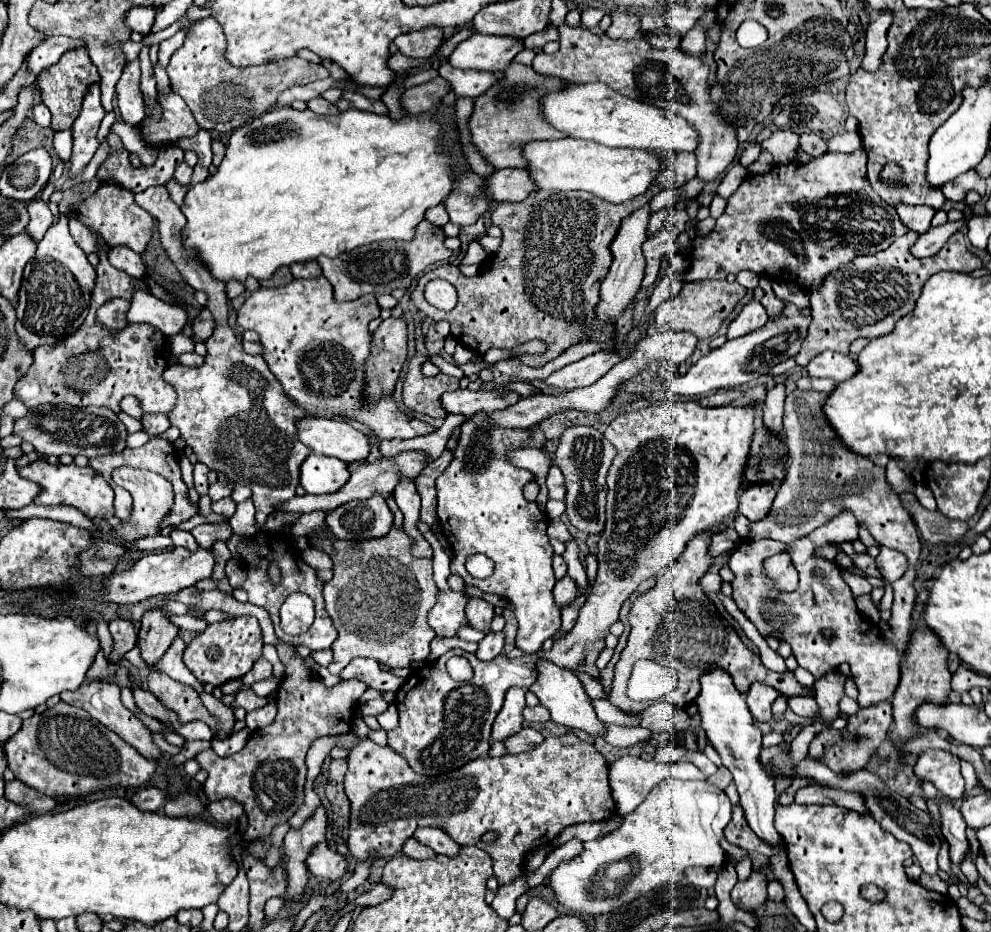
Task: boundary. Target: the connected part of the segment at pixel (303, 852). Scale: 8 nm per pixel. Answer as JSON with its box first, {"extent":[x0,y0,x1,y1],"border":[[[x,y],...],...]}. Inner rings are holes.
{"extent":[284,806,326,900],"border":[[[320,806],[316,814],[300,828],[290,830],[284,836],[284,858],[286,858],[286,872],[288,872],[288,892],[286,900],[300,900],[306,884],[308,884],[308,870],[306,870],[306,856],[310,848],[326,840],[326,812]]]}

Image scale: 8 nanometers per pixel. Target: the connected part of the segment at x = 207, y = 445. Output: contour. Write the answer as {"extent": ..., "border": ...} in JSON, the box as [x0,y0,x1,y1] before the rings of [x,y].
{"extent":[136,186,310,528],"border":[[[164,186],[146,188],[146,190],[136,194],[136,204],[142,206],[144,210],[148,210],[158,220],[162,248],[166,250],[168,258],[176,264],[176,268],[180,268],[182,278],[194,290],[208,292],[208,296],[210,296],[208,308],[216,320],[214,334],[210,336],[210,340],[206,340],[207,354],[204,366],[188,368],[188,366],[172,364],[164,370],[164,380],[170,386],[174,386],[174,390],[178,394],[178,400],[176,400],[172,412],[168,412],[168,420],[172,426],[176,426],[180,430],[182,440],[198,456],[198,462],[206,464],[210,470],[214,470],[218,474],[224,474],[234,484],[242,484],[242,486],[248,484],[248,488],[252,488],[252,500],[256,504],[256,526],[264,528],[264,522],[276,510],[276,504],[282,504],[284,500],[290,500],[296,494],[298,468],[300,468],[302,460],[310,454],[310,450],[296,438],[294,420],[308,416],[308,412],[296,408],[296,404],[292,404],[284,396],[280,384],[276,382],[274,374],[270,372],[270,368],[266,366],[262,356],[252,356],[252,354],[244,352],[234,330],[228,326],[226,286],[220,284],[218,280],[212,280],[212,276],[208,276],[208,272],[204,272],[204,268],[200,268],[200,264],[192,264],[192,262],[184,260],[184,256],[188,256],[188,252],[184,252],[184,248],[180,244],[180,228],[186,224],[186,220],[184,220],[184,214],[180,212],[180,208],[172,202],[168,190]]]}

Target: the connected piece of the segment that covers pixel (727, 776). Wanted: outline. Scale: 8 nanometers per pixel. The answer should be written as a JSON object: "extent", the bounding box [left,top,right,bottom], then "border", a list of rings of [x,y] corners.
{"extent":[708,766,732,788],"border":[[[720,766],[718,772],[708,778],[708,782],[717,785],[719,788],[725,788],[732,782],[732,774],[730,774],[730,770],[726,766]]]}

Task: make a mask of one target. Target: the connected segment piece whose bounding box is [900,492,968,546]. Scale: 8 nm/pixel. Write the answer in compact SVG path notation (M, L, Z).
M912 492L900 494L900 500L902 500L904 508L908 510L908 514L912 516L912 520L916 522L922 538L932 546L936 546L938 542L940 544L958 542L968 532L968 522L952 520L938 510L934 510L934 512L926 510Z

